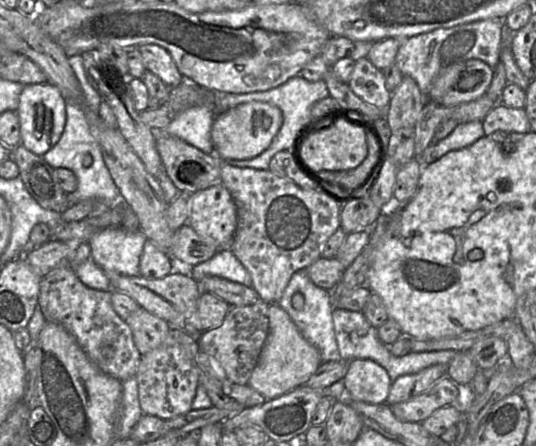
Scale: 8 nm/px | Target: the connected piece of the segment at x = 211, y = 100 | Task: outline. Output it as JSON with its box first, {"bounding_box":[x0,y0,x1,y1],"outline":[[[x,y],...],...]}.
{"bounding_box":[164,94,222,154],"outline":[[[208,94],[204,102],[179,113],[164,131],[182,139],[205,154],[213,154],[211,128],[215,118],[216,95],[222,94]]]}

